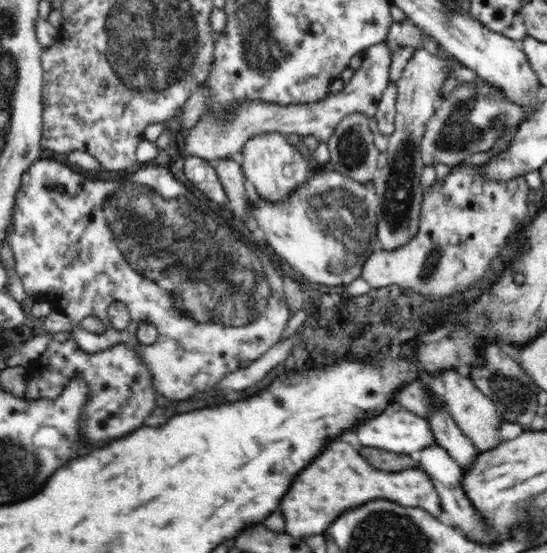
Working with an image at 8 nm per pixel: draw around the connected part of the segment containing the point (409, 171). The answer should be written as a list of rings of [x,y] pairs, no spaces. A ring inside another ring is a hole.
[[[435,40],[435,49],[440,49],[438,55],[429,53],[423,45],[419,45],[403,68],[396,82],[394,131],[389,137],[386,150],[387,165],[376,172],[373,185],[377,191],[378,230],[382,248],[390,251],[406,245],[416,235],[419,226],[419,213],[424,195],[421,186],[421,172],[426,164],[423,162],[420,146],[427,121],[433,116],[439,102],[439,92],[443,82],[455,72],[457,66],[462,66],[457,57],[445,51]]]

